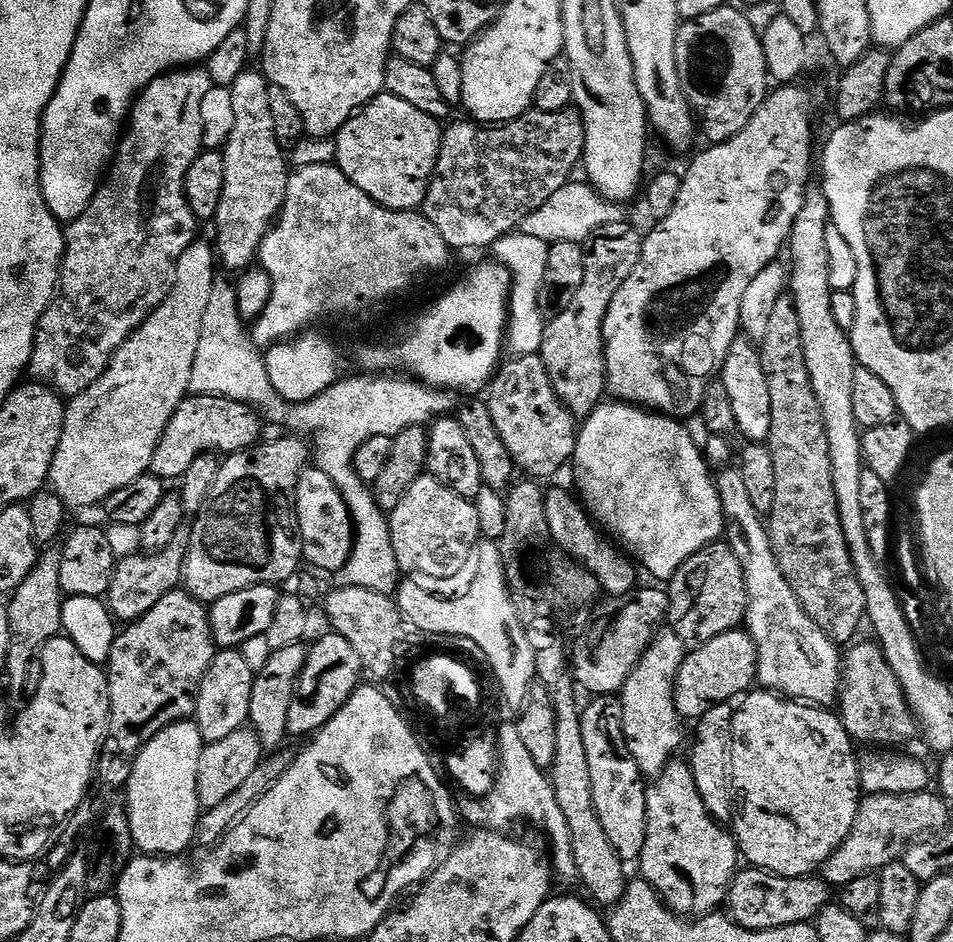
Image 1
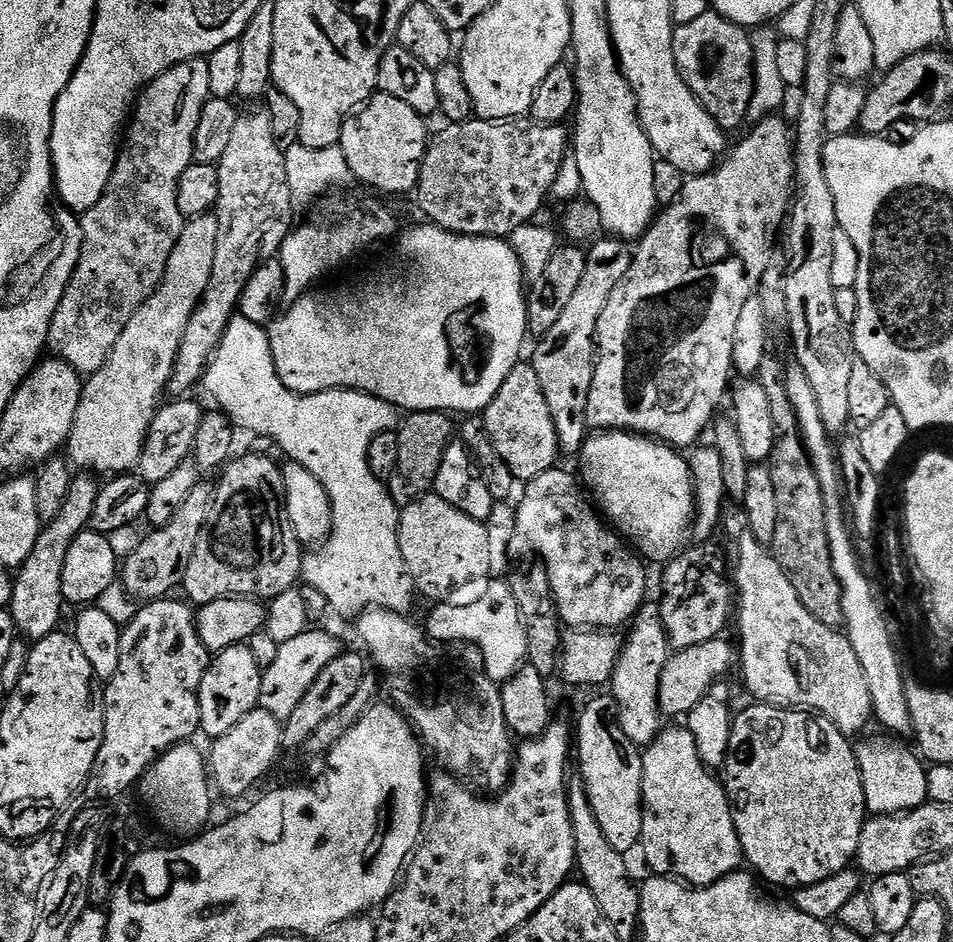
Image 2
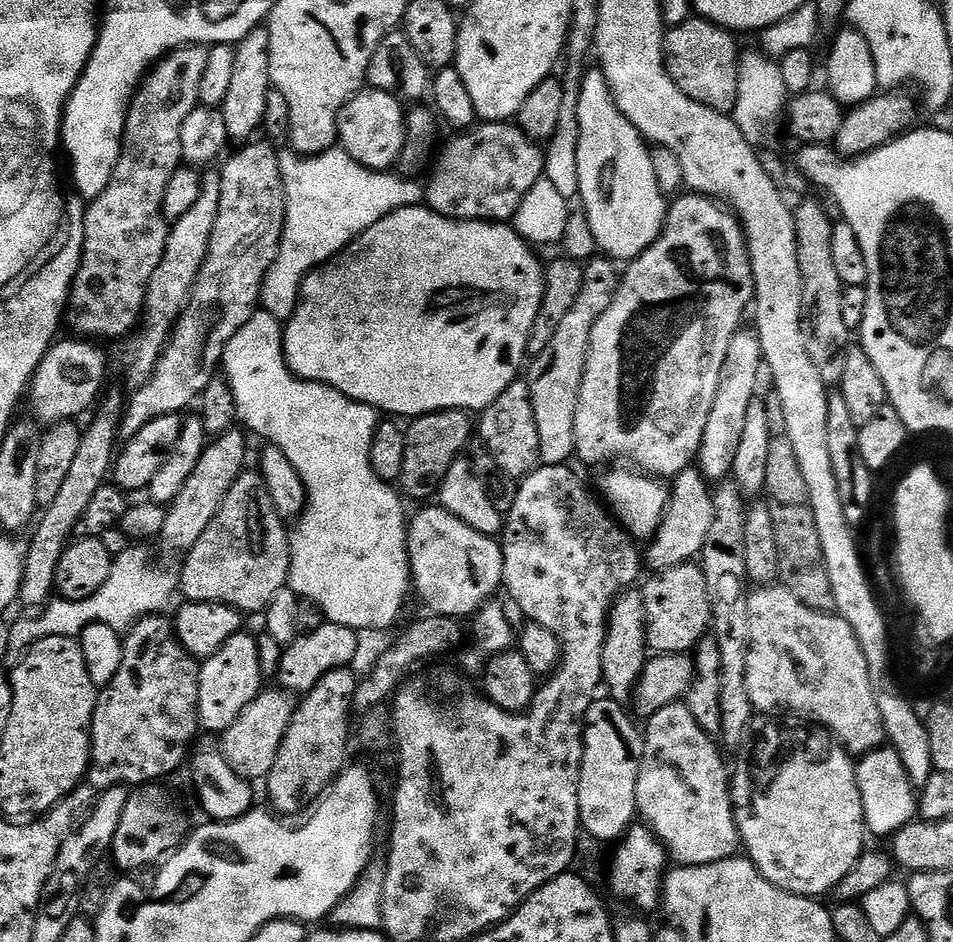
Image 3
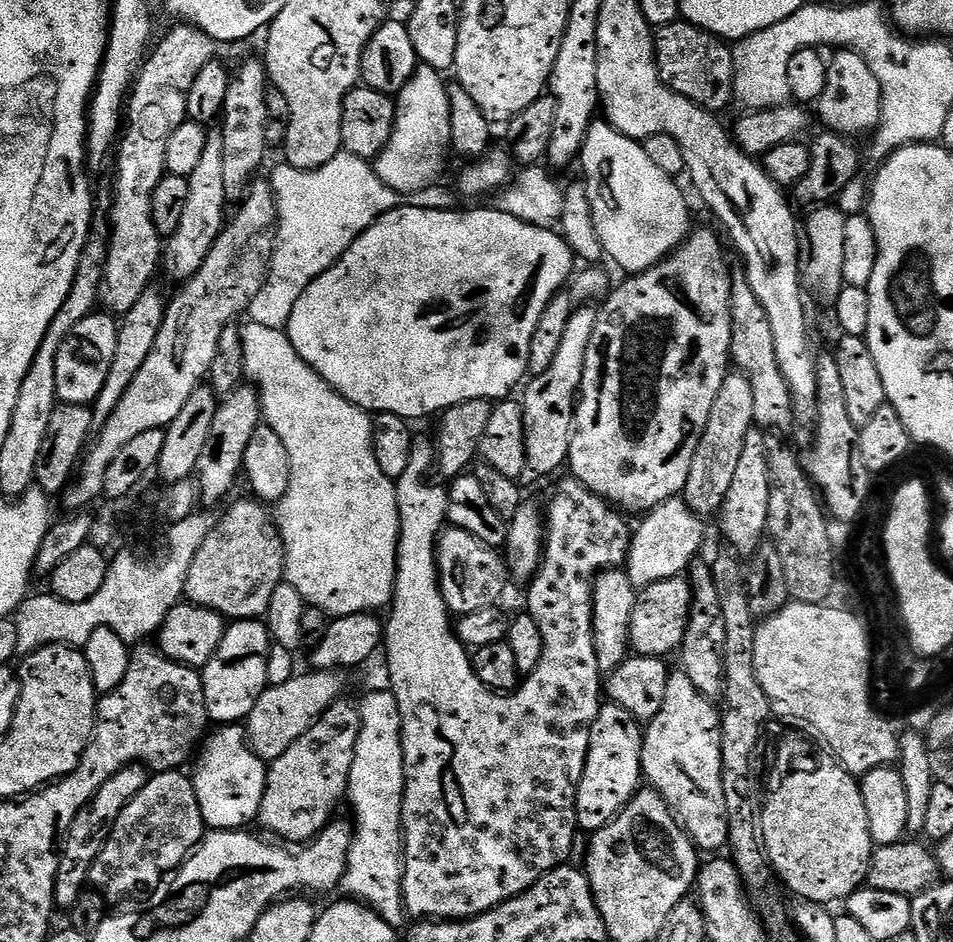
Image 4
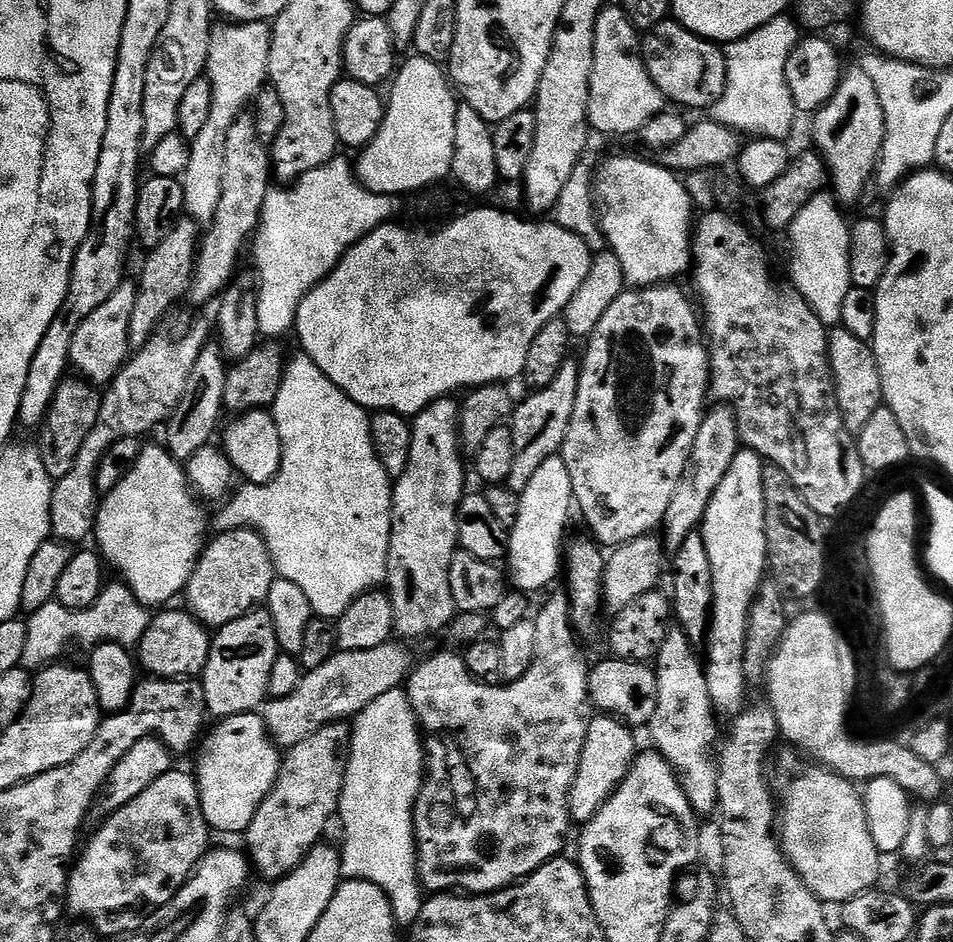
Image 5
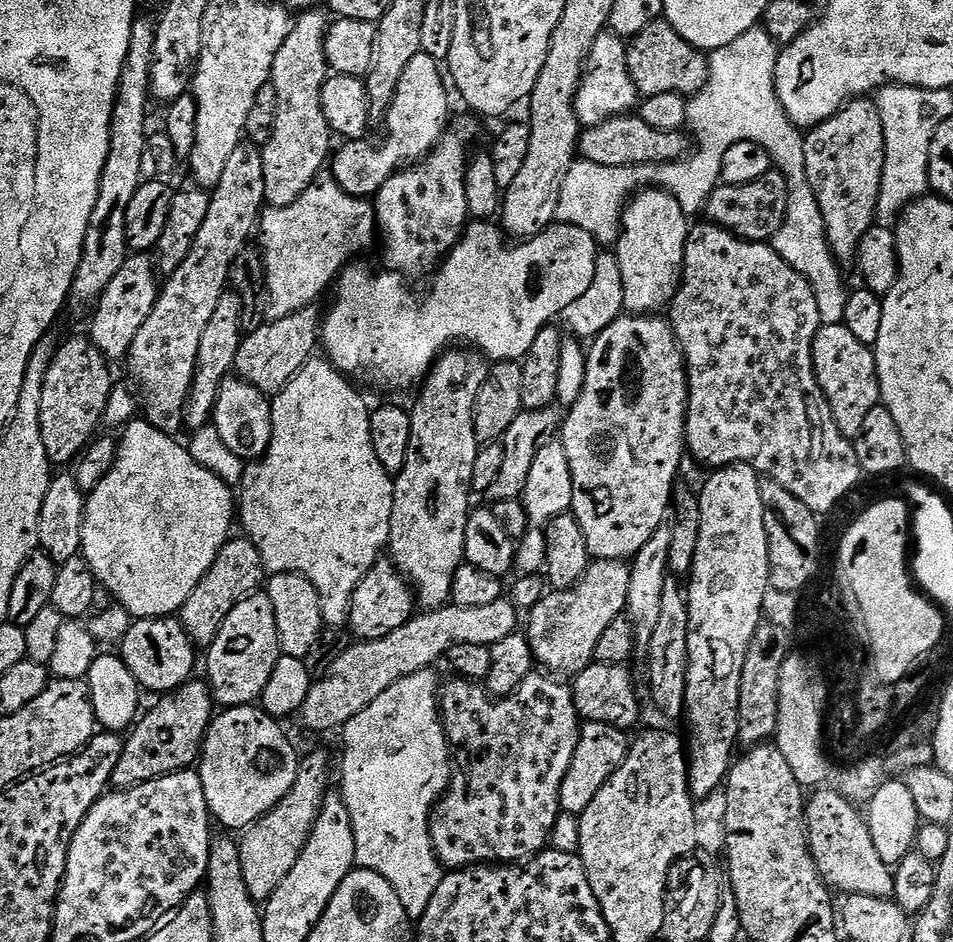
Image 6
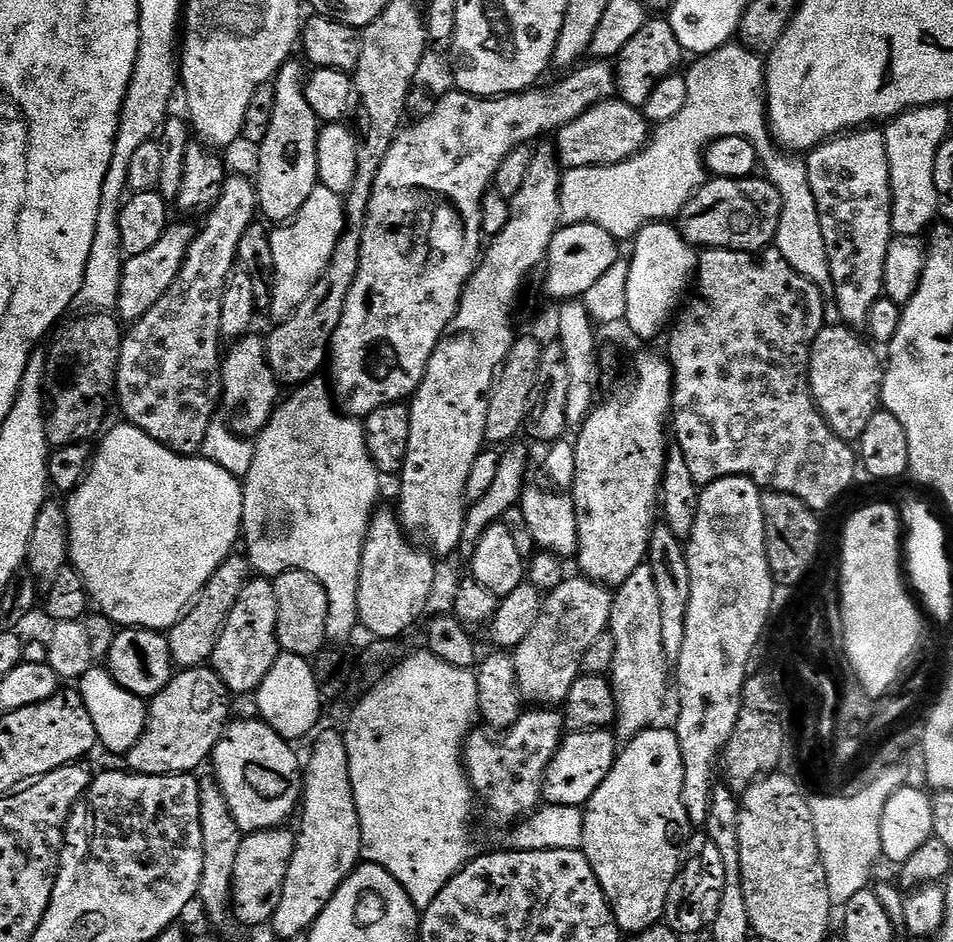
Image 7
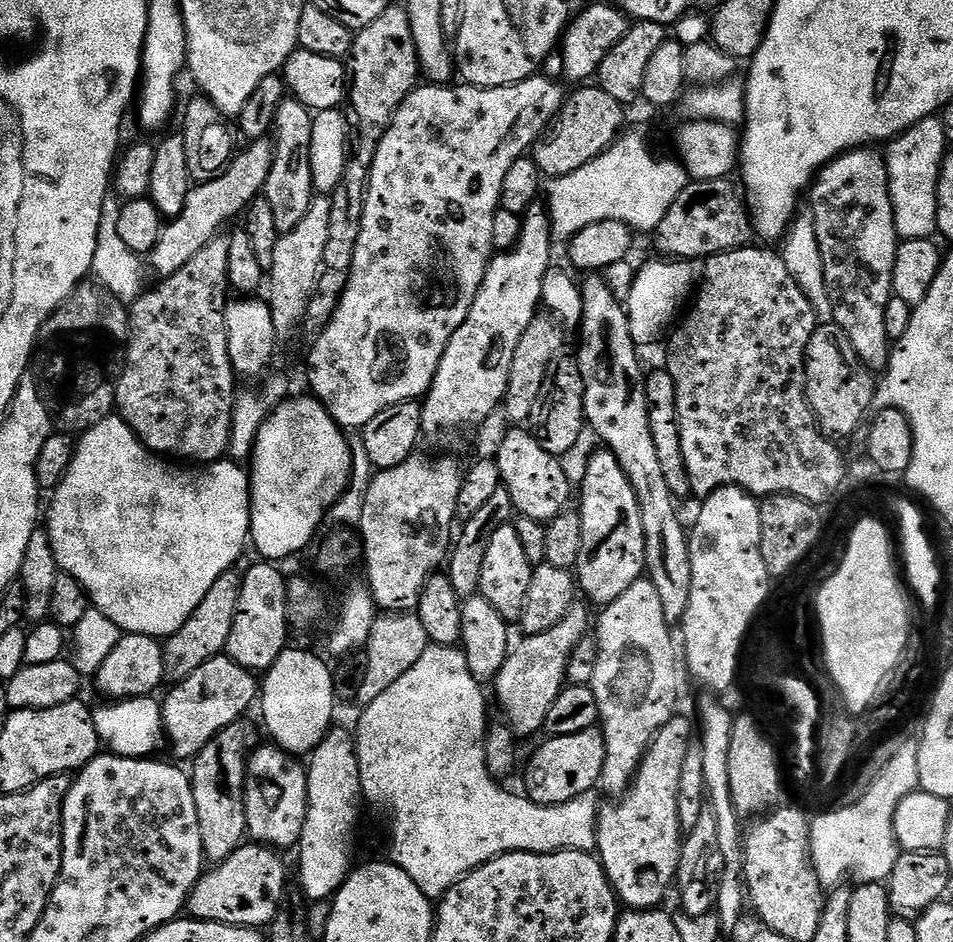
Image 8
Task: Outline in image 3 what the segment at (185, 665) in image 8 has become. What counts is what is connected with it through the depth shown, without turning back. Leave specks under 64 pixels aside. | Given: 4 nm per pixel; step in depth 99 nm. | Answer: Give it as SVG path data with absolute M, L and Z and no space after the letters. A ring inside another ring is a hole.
M245 470L234 482L234 486L230 486L230 494L226 494L226 498L222 502L218 514L214 514L214 522L210 522L210 526L206 526L206 534L202 534L202 538L198 538L198 542L186 553L183 560L184 569L179 569L178 572L178 588L182 596L184 592L183 599L185 601L225 604L231 608L237 608L242 614L249 614L248 612L257 612L257 614L260 614L268 609L270 602L274 598L274 594L281 592L287 585L290 566L292 565L292 541L290 539L289 529L286 527L286 521L278 514L278 510L270 498L270 490L263 478L260 477L259 471Z

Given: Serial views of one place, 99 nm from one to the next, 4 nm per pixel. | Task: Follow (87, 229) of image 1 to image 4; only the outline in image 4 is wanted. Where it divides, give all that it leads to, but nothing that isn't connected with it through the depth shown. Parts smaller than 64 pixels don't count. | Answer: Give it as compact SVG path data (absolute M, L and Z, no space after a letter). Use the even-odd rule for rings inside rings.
M183 22L175 25L164 37L155 41L145 61L140 65L140 71L130 89L126 100L126 127L118 140L116 156L116 189L112 192L110 203L110 231L108 233L108 251L104 254L104 282L100 285L100 304L109 313L123 314L142 298L142 294L153 283L156 268L162 264L162 238L154 226L152 217L152 195L166 175L166 142L170 134L188 119L186 98L190 94L190 86L194 86L194 78L202 71L206 62L217 59L217 41L205 34L200 28Z

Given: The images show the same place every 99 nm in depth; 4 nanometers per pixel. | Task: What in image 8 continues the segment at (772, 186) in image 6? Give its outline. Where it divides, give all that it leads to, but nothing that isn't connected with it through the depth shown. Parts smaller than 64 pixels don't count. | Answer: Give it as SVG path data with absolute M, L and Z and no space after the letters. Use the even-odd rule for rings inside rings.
M731 179L688 183L655 230L657 253L664 258L703 262L710 256L749 247L754 240L752 213L745 193L732 183Z

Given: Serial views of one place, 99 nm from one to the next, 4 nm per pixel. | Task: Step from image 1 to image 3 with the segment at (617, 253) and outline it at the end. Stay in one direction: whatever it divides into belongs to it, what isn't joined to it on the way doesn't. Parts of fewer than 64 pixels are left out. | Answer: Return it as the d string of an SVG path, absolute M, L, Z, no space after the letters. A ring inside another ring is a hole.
M611 259L588 260L584 264L582 294L578 294L574 306L566 313L566 318L562 318L550 346L546 346L546 350L542 350L542 354L531 361L532 369L531 364L527 369L528 389L534 406L535 421L538 422L541 465L568 464L576 456L574 418L578 410L582 374L586 370L586 358L590 350L590 334L598 318L602 318L602 314L610 310L610 302L614 302L621 279L621 269Z

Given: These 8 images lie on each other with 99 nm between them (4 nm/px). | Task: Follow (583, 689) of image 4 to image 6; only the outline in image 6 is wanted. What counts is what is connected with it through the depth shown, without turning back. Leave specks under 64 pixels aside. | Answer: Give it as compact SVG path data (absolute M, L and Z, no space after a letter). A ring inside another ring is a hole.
M464 346L457 347L455 350L445 352L432 365L431 372L419 389L421 392L416 405L411 405L410 408L412 414L410 450L406 454L406 466L394 477L396 489L387 551L401 576L414 589L415 603L424 610L443 608L451 601L454 574L458 574L461 564L465 563L466 522L474 499L472 491L474 458L478 458L482 447L476 436L476 403L478 394L489 380L489 361L475 350L469 350ZM533 670L528 677L519 684L514 691L503 698L493 698L479 683L463 678L453 679L453 684L445 683L438 697L440 701L440 718L444 722L444 733L451 749L450 756L455 764L454 775L448 785L447 792L432 809L428 822L428 833L445 869L471 868L474 864L518 864L527 862L538 853L549 847L552 831L562 815L560 811L560 787L566 778L566 770L570 770L570 762L574 762L574 750L578 750L582 721L574 704L574 694L571 687L563 679L552 674L545 674L540 670Z

